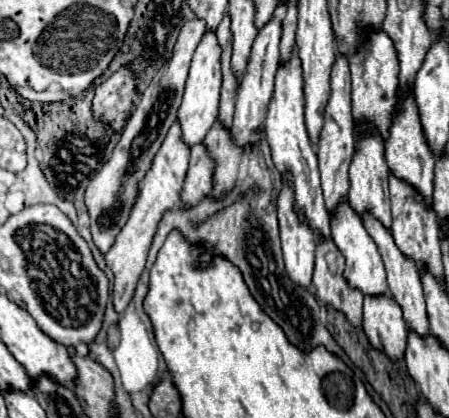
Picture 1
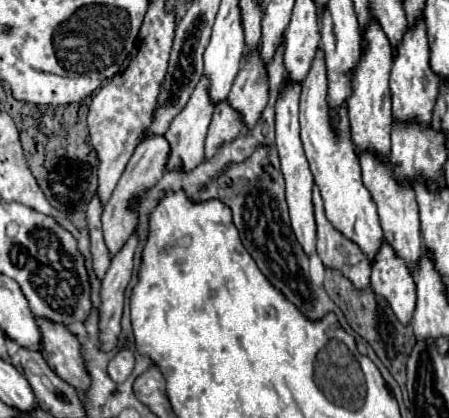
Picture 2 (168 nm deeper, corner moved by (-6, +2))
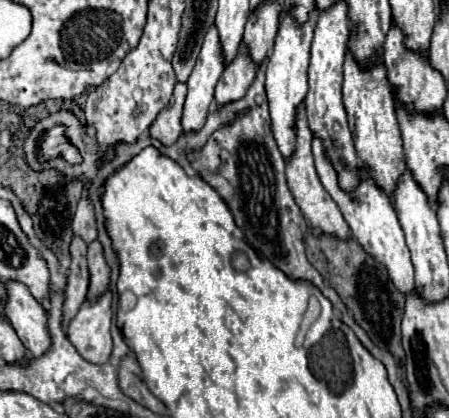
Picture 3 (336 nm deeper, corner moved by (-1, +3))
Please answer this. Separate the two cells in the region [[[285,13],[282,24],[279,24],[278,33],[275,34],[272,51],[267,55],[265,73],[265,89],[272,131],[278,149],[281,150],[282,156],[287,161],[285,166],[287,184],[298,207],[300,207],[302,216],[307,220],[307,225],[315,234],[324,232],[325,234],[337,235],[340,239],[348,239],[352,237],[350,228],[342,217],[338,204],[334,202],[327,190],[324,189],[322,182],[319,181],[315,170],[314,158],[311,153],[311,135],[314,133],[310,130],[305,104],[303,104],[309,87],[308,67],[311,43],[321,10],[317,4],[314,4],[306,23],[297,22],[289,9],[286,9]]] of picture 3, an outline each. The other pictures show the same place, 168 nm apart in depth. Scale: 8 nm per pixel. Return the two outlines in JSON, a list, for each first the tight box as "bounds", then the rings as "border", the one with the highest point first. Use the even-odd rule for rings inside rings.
[{"bounds":[265,4,321,160],"border":[[[314,4],[306,23],[297,22],[289,9],[286,9],[285,13],[282,24],[279,24],[278,33],[275,34],[272,51],[267,55],[265,89],[267,102],[269,103],[272,131],[274,132],[278,149],[281,150],[282,156],[286,160],[290,158],[295,148],[294,121],[296,108],[298,108],[300,103],[303,103],[308,91],[311,43],[321,10],[317,4]]]},{"bounds":[285,103,352,239],"border":[[[300,103],[298,108],[296,108],[294,130],[295,148],[290,158],[286,159],[285,173],[287,184],[296,199],[298,207],[300,207],[302,216],[307,220],[307,225],[311,227],[315,234],[324,232],[325,234],[337,235],[340,239],[351,238],[352,233],[346,220],[342,217],[342,212],[338,209],[338,204],[334,202],[330,194],[327,193],[327,190],[324,189],[315,170],[314,158],[311,153],[311,135],[314,133],[310,130],[305,104],[303,103]]]}]

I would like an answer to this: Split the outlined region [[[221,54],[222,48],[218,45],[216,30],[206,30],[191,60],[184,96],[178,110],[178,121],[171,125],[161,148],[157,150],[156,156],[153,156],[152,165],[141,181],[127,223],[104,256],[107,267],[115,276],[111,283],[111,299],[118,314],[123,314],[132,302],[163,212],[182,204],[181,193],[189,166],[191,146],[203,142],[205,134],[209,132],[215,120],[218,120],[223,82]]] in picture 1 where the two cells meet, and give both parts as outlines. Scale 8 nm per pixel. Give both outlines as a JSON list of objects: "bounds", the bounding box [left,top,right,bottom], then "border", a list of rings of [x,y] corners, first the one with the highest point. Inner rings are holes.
[{"bounds":[178,30,223,146],"border":[[[206,30],[193,55],[184,96],[178,110],[178,124],[182,129],[182,140],[193,146],[203,142],[215,120],[218,120],[220,90],[223,82],[221,65],[222,48],[218,45],[216,30]]]},{"bounds":[104,121,191,314],"border":[[[175,121],[169,128],[161,148],[157,150],[156,156],[153,156],[148,173],[145,173],[145,177],[141,181],[138,196],[135,205],[131,208],[127,223],[117,234],[111,249],[104,256],[107,267],[115,276],[111,283],[111,299],[114,310],[118,314],[123,314],[132,302],[136,285],[146,266],[148,251],[160,225],[163,212],[182,204],[181,193],[189,166],[190,152],[191,146],[182,140],[181,125]]]}]

